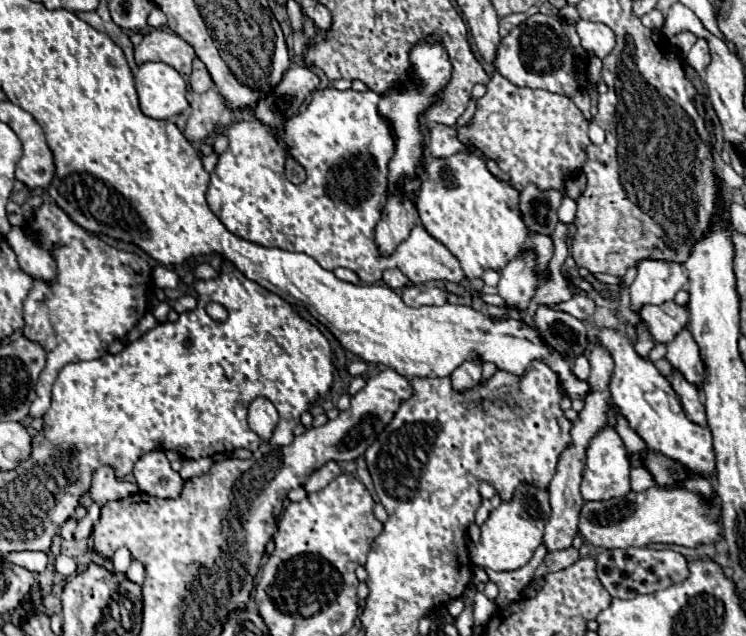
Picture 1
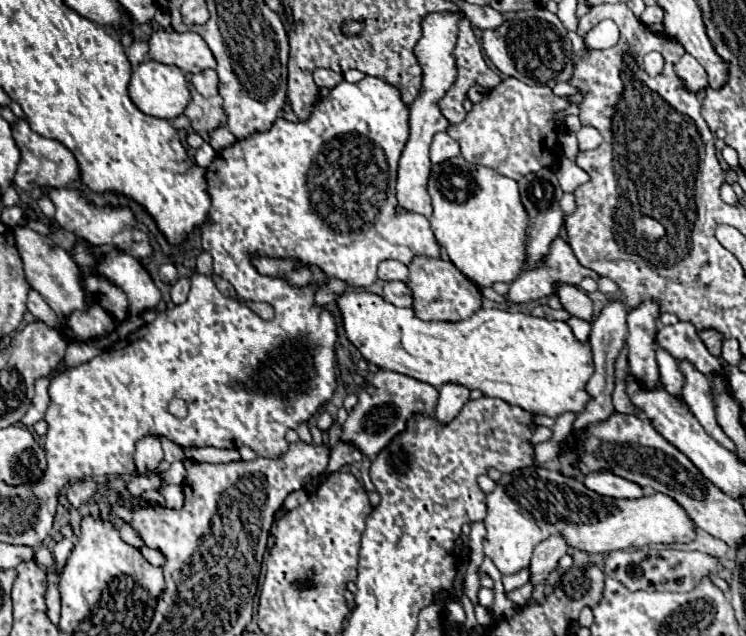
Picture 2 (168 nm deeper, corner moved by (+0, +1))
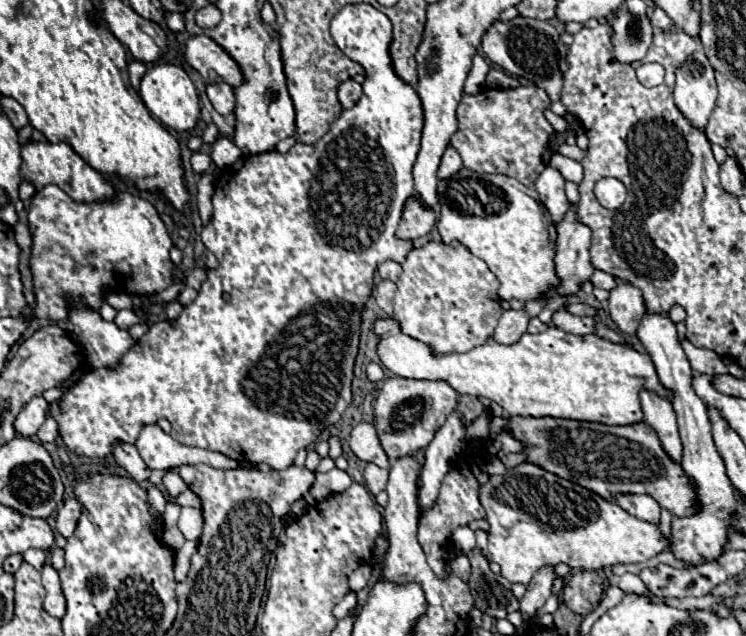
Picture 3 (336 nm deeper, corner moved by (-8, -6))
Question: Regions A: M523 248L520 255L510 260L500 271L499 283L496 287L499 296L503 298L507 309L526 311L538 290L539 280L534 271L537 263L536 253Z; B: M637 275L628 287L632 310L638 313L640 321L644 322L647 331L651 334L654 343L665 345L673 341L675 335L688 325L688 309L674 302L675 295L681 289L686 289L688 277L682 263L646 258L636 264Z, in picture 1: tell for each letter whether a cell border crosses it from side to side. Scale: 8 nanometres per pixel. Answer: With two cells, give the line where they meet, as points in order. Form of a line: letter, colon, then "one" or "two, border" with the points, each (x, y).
A: one
B: two, border (673, 300), (667, 300), (658, 304), (646, 302), (638, 310), (638, 313)

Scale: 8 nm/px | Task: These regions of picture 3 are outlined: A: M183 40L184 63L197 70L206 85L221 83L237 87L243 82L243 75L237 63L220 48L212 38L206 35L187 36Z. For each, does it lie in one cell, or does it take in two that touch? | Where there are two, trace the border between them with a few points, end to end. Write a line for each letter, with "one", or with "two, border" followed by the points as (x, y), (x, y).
A: one

